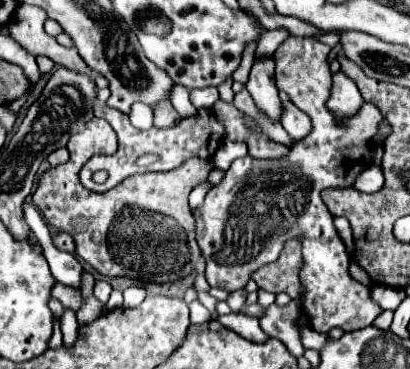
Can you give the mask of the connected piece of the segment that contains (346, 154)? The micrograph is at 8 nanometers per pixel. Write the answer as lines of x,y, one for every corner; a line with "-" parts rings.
287,38
275,52
277,88
285,90
297,108
303,108
313,122
307,138
295,142
285,158
255,160
237,158
221,184
213,186
203,204
193,212
197,222
197,244
207,262
207,282
227,292
245,288
255,268
279,258
285,240
303,234
303,264
300,280
305,288
302,312
310,326
325,334
331,328
353,332
373,324
383,308
371,300
371,288
353,280
347,272
349,254
333,226
333,216
321,200
323,188
353,186
357,174
371,164
369,140
375,136
381,112
373,104
363,104
353,118
343,124
327,110
331,72
327,64
329,46
315,38

